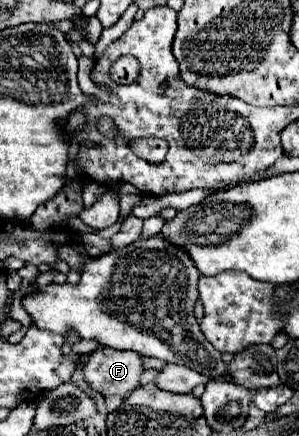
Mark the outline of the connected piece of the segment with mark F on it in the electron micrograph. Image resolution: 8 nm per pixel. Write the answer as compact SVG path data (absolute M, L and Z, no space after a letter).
M111 347L97 349L83 365L85 379L105 397L127 397L139 387L139 377L145 371L143 359L145 357L135 355L135 351L115 351Z

